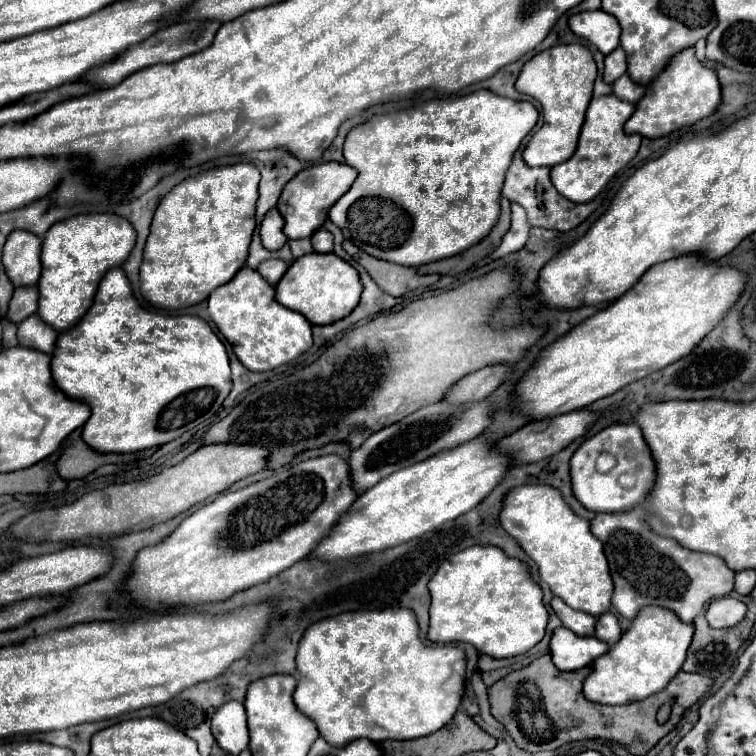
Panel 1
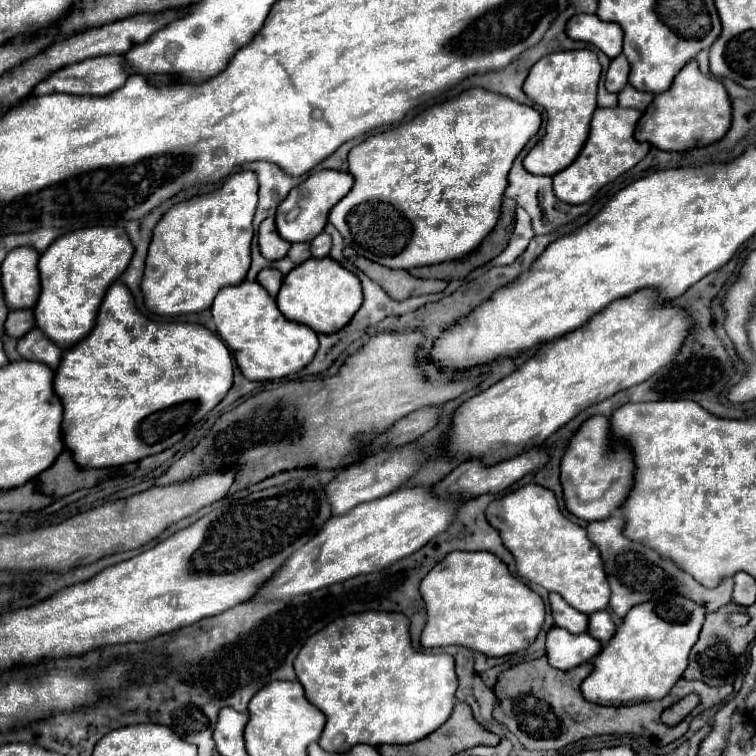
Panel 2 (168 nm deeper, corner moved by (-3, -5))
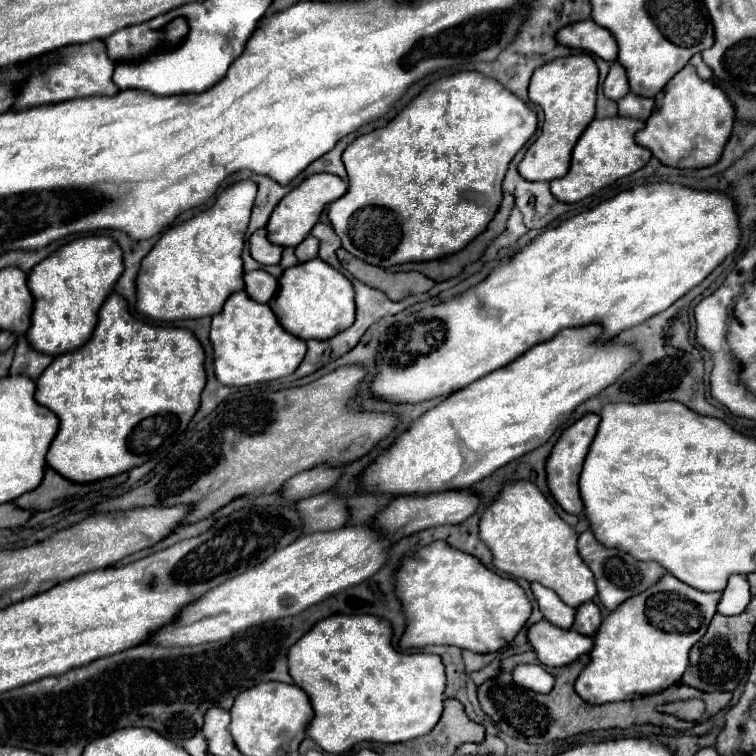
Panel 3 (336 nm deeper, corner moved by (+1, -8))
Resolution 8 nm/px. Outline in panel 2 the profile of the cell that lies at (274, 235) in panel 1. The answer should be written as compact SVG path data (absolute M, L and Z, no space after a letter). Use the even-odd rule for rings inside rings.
M266 219L260 225L258 231L258 245L260 245L260 253L268 259L268 261L278 261L282 257L286 257L290 243L284 241L274 225L274 219Z

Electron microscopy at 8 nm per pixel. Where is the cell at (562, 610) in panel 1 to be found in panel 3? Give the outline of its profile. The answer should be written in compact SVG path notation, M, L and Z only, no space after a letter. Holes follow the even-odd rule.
M532 584L532 592L538 600L538 606L540 606L540 612L544 614L546 620L550 620L554 626L558 628L572 628L574 624L574 616L576 616L576 610L566 606L554 590L550 588L544 588L542 584Z

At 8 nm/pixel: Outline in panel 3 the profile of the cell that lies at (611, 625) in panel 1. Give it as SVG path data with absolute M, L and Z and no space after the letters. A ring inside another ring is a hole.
M594 602L576 608L576 620L572 626L576 632L584 636L594 636L594 632L598 632L598 624L602 624L602 614Z

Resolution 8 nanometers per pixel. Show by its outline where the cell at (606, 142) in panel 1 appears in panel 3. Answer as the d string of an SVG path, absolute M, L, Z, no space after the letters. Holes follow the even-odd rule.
M612 116L612 118L594 118L584 134L580 136L574 152L572 152L572 164L566 176L556 178L550 182L552 194L560 202L578 202L590 194L596 194L598 190L614 184L618 178L628 176L636 170L640 170L652 156L650 150L638 146L634 142L634 134L644 126L642 120L630 120L626 116Z

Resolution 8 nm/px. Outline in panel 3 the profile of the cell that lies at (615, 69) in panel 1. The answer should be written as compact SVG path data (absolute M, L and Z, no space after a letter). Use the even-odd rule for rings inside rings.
M612 62L610 72L608 72L608 76L606 76L606 82L604 82L604 94L606 94L610 100L620 100L626 92L628 92L626 72L624 72L624 68L622 68L620 62Z

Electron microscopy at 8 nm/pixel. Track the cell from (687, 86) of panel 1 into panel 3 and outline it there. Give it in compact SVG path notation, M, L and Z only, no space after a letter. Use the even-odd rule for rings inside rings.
M684 66L662 90L662 98L654 112L650 114L650 120L646 120L646 126L636 132L636 142L646 146L662 164L666 166L676 166L676 168L702 168L718 162L722 148L726 140L730 138L734 124L734 106L728 100L728 96L714 84L702 80L696 74L694 66Z

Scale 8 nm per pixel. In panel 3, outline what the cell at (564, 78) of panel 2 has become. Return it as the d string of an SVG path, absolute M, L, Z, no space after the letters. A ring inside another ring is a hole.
M590 54L566 56L562 60L552 60L550 64L544 64L542 68L534 70L528 88L530 100L544 110L546 120L542 126L542 134L534 140L534 144L524 154L524 160L518 164L518 172L522 176L550 176L550 180L554 180L568 172L572 148L594 118L596 88L598 68Z

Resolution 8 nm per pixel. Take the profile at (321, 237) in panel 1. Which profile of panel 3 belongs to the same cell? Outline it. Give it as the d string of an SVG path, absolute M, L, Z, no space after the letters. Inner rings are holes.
M308 236L302 244L296 246L296 256L298 256L300 262L314 260L318 256L318 248L320 248L320 240L314 238L314 236Z

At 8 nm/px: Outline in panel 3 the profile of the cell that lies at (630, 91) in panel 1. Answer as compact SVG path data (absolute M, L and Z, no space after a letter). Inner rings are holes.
M628 92L622 100L618 100L620 116L646 120L652 114L652 108L654 108L652 98L644 98L644 96L638 96L638 94L632 94L632 92Z

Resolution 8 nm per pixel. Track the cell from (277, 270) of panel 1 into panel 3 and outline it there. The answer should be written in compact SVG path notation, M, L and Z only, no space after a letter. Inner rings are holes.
M266 270L246 272L244 282L246 282L246 292L250 294L250 298L254 298L262 304L270 302L270 298L274 296L274 292L278 288L278 280L272 274L268 274Z

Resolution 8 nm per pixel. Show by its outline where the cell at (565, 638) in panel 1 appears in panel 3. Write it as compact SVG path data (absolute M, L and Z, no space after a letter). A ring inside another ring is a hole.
M548 620L530 626L528 640L544 666L568 666L592 648L592 638L580 636L574 630L562 630Z

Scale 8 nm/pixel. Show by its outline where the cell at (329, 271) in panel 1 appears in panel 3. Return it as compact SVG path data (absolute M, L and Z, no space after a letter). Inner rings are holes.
M320 258L284 270L284 274L280 276L278 292L268 306L272 308L282 328L302 340L330 340L332 336L354 324L356 310L354 288L350 280Z

